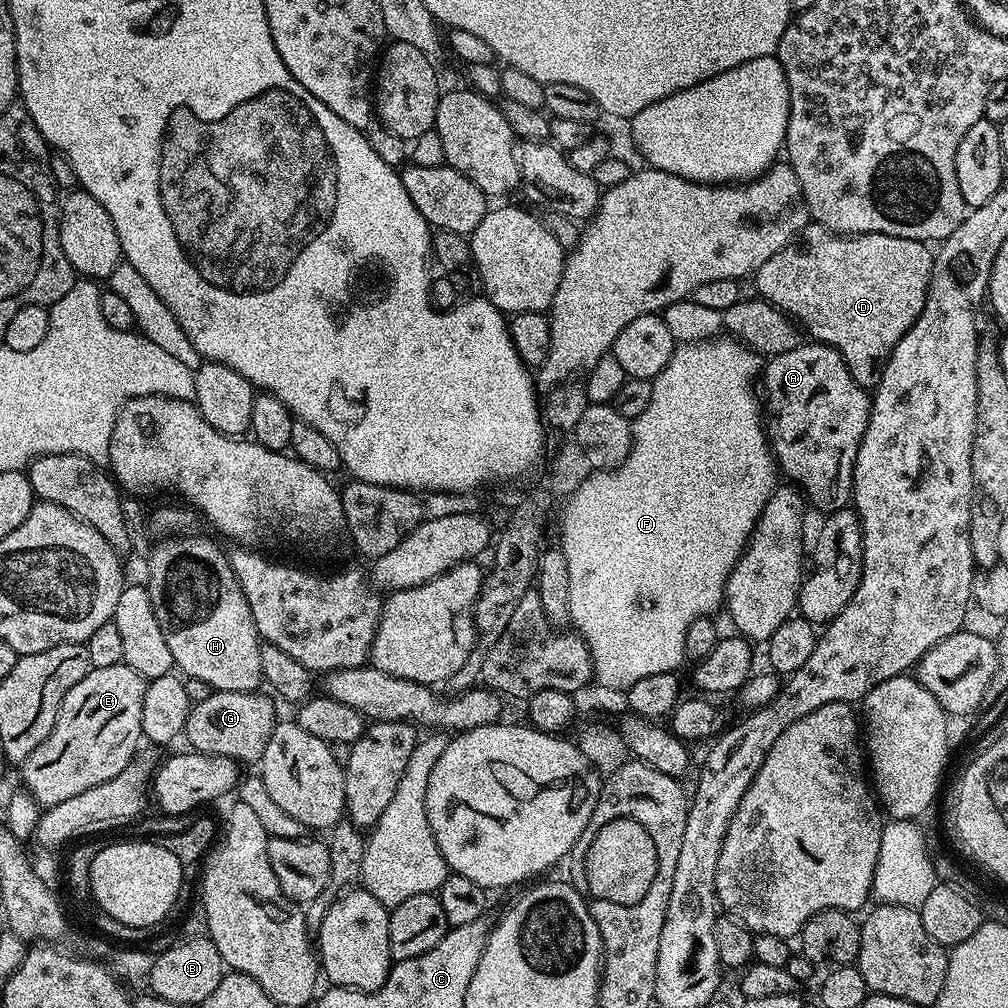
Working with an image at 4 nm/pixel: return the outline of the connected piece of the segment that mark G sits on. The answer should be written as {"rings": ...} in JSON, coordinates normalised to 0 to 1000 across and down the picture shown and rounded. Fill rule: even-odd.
{"rings":[[[216,687],[193,695],[185,712],[182,733],[188,734],[189,741],[206,750],[223,750],[239,759],[253,759],[268,736],[268,728],[276,717],[274,702],[270,699],[271,691],[258,690],[253,687]],[[270,693],[270,694],[269,694]],[[242,757],[242,758],[241,758]]]}

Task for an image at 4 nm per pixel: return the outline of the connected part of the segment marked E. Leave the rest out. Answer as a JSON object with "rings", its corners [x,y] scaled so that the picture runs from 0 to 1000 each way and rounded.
{"rings":[[[114,659],[113,661],[97,662],[88,664],[88,667],[82,671],[81,675],[74,678],[73,681],[65,687],[64,692],[62,694],[62,700],[59,702],[58,712],[55,714],[54,724],[51,728],[44,733],[37,744],[34,744],[33,748],[30,748],[25,752],[22,765],[24,765],[23,781],[27,783],[29,789],[37,795],[40,800],[49,802],[54,800],[58,796],[65,796],[65,792],[73,792],[77,788],[81,788],[81,784],[89,784],[89,780],[97,780],[101,776],[105,776],[109,772],[113,772],[117,768],[121,768],[121,764],[125,764],[125,760],[131,757],[134,751],[134,744],[137,740],[137,736],[140,737],[142,726],[140,724],[141,716],[141,695],[144,691],[144,681],[146,679],[145,674],[137,669],[136,666],[131,665],[127,659]]]}

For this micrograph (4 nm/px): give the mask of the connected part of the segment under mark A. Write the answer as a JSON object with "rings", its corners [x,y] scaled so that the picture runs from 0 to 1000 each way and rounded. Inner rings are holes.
{"rings":[[[795,339],[780,351],[765,354],[756,365],[756,409],[773,467],[786,475],[783,477],[794,485],[799,497],[813,510],[842,503],[851,442],[859,431],[865,399],[859,386],[847,379],[831,346],[813,339]]]}

